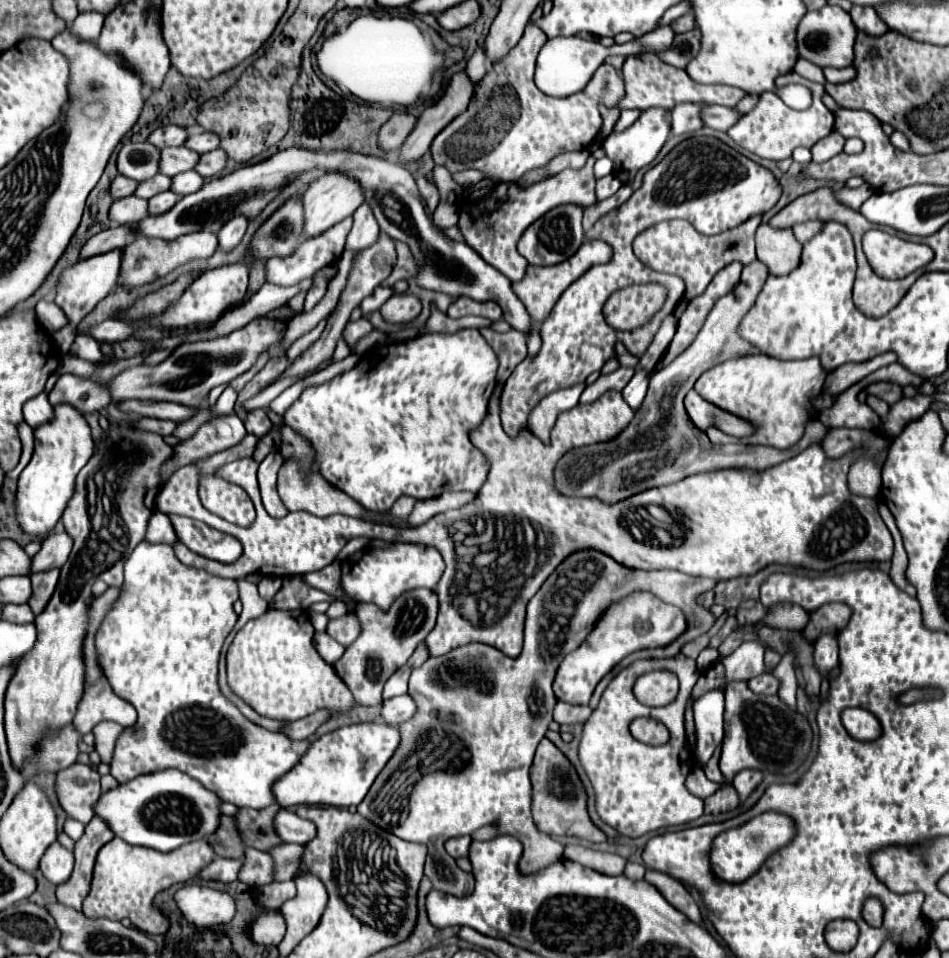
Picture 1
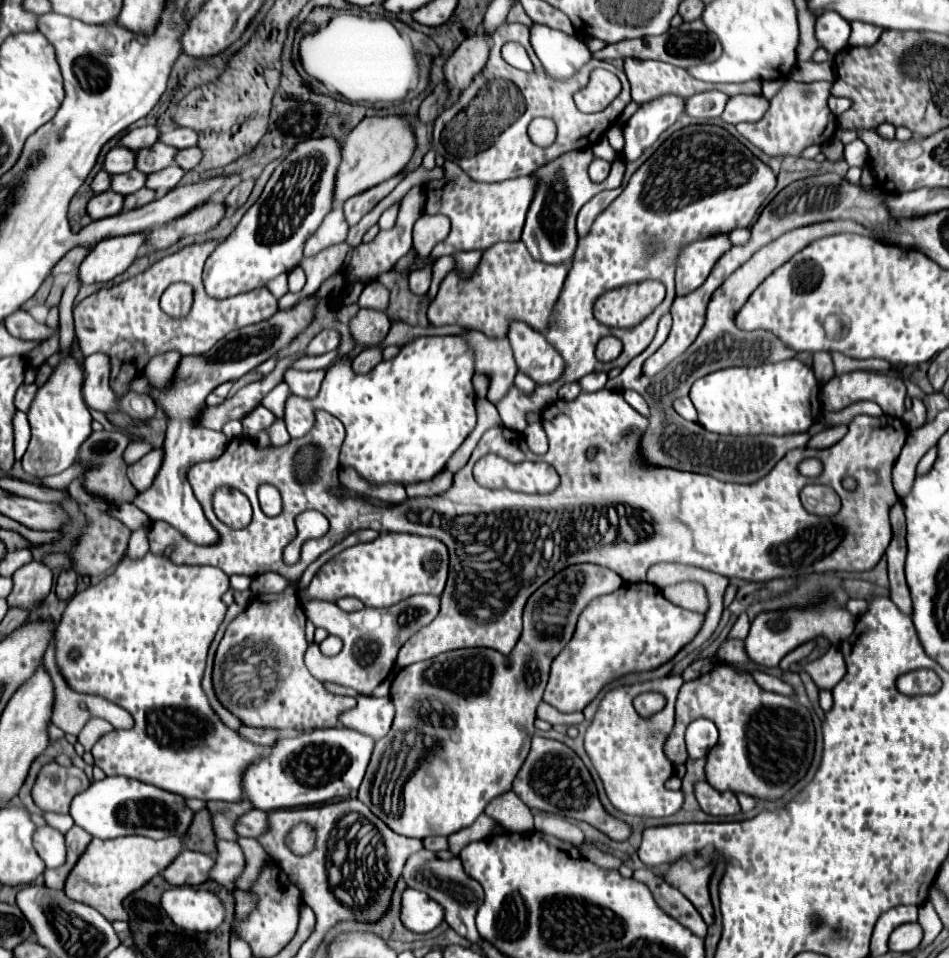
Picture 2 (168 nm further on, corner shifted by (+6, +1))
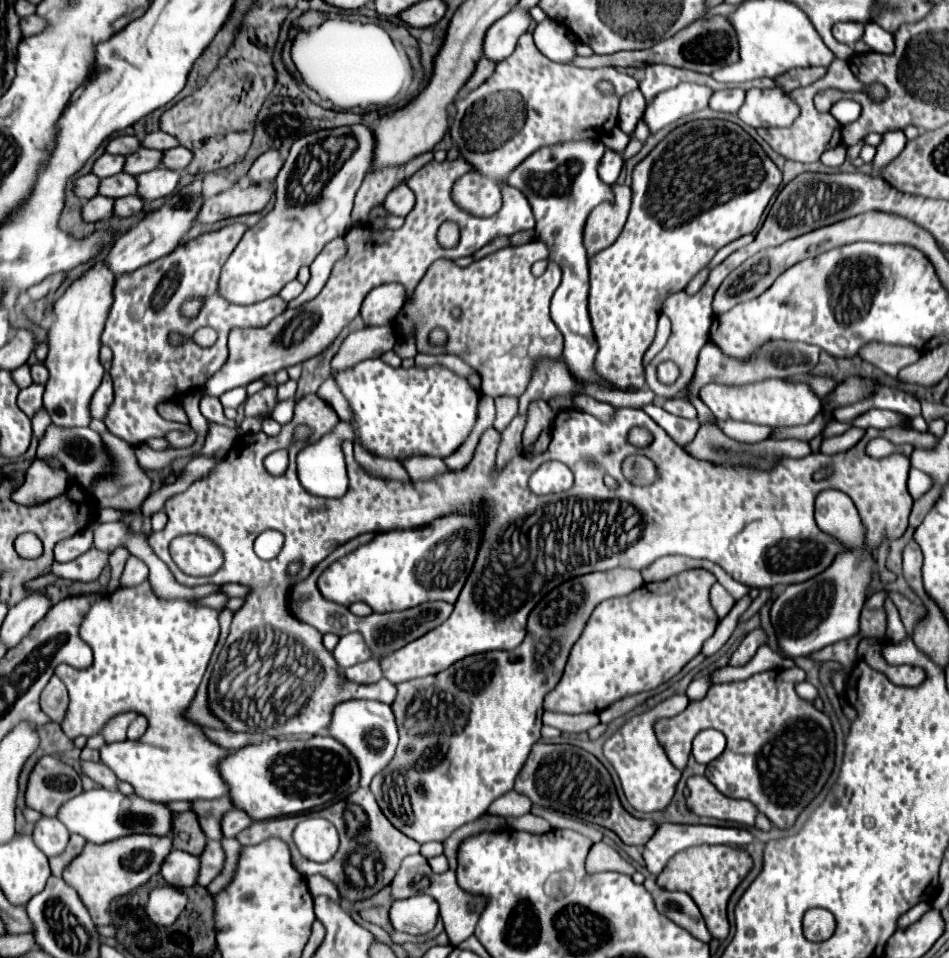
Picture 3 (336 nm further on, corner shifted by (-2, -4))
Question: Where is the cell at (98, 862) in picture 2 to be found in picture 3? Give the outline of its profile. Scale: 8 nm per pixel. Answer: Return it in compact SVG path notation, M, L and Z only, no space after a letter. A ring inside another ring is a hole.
M130 834L116 838L106 844L92 844L86 842L80 856L76 856L66 868L64 868L64 880L70 884L82 904L86 906L90 918L96 926L112 924L110 920L110 900L122 894L128 894L150 880L150 876L158 874L160 864L164 862L164 856L172 850L172 838L170 836L148 836L148 834Z

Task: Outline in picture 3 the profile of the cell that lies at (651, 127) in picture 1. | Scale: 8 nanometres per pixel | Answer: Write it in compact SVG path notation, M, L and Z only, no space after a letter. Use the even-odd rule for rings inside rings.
M682 82L676 88L660 92L644 112L644 120L650 126L650 132L656 132L682 116L698 112L708 106L712 90L708 86Z

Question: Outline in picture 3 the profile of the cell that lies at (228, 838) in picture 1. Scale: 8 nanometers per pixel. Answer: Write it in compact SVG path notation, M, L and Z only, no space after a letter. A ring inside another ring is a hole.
M174 812L172 814L172 842L176 850L184 850L188 854L200 856L206 844L204 832L200 832L196 824L196 814L188 812Z

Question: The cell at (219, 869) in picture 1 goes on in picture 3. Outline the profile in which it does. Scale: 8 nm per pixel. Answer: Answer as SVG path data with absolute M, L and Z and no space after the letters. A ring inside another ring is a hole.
M172 850L160 866L162 878L176 888L186 888L196 884L196 872L200 868L200 860L188 852Z

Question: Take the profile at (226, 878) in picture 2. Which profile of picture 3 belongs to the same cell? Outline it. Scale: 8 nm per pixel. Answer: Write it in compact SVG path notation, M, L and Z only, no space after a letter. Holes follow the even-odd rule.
M208 840L204 852L200 854L200 870L198 870L196 882L200 886L208 886L210 880L214 876L218 876L218 872L222 868L222 862L224 862L224 850L220 848L220 842Z

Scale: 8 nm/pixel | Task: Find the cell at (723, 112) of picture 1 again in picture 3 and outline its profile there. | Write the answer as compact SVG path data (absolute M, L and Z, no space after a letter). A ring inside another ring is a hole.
M752 88L746 92L746 100L738 112L742 122L754 128L770 126L790 126L800 114L798 104L780 88L758 90Z

